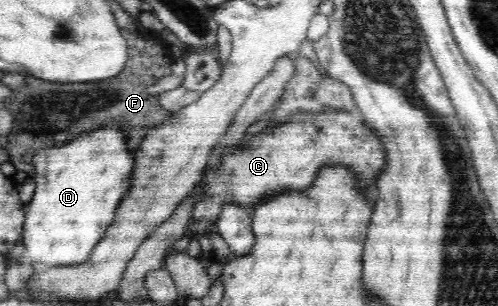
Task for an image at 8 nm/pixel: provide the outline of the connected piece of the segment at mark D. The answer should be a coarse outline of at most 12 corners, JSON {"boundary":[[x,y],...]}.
{"boundary":[[120,126],[38,150],[19,260],[88,260],[129,190]]}

